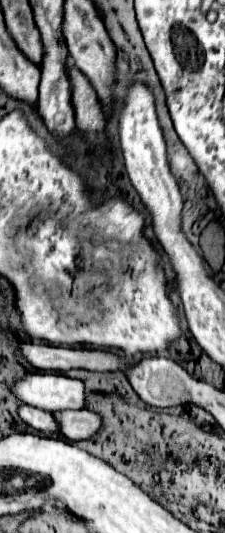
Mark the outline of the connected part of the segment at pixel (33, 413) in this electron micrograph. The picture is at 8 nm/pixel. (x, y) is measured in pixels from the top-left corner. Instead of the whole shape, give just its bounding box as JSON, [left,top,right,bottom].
[18,404,58,434]

